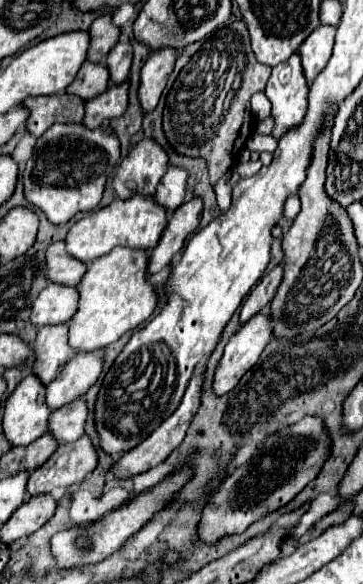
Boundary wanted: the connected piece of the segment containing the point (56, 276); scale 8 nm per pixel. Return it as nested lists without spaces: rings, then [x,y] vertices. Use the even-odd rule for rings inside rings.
[[[65,241],[53,243],[47,251],[47,277],[55,283],[77,285],[81,281],[81,275],[85,275],[85,267],[87,263],[69,259],[69,255],[65,255]]]

